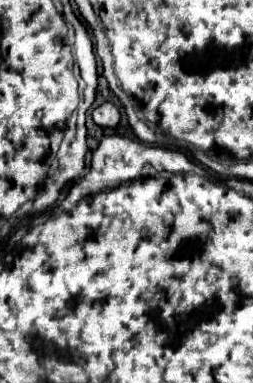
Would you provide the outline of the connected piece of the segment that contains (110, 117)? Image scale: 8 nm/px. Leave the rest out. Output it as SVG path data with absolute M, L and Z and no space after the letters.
M106 102L102 106L98 106L94 112L92 112L92 118L98 126L102 128L116 128L116 124L120 122L120 112L114 104Z

